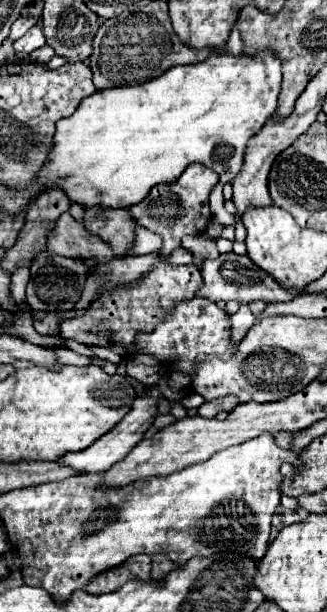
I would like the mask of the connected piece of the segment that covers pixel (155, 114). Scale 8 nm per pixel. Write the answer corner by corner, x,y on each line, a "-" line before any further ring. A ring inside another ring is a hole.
271,47
261,49
255,55
231,55
225,51
211,51
203,63
175,65
161,77
151,79
143,85
97,91
81,101
71,117
57,121
55,147
49,155
49,161
43,165
39,191
51,185
61,185
61,189
69,193
69,199
83,207
131,207
143,201
153,185
175,181
187,165
201,163
221,177
209,196
213,218
219,224
235,225
235,217
228,214
224,207
223,183
231,181
241,171
247,141
257,135
261,127
275,115
279,91
281,59

